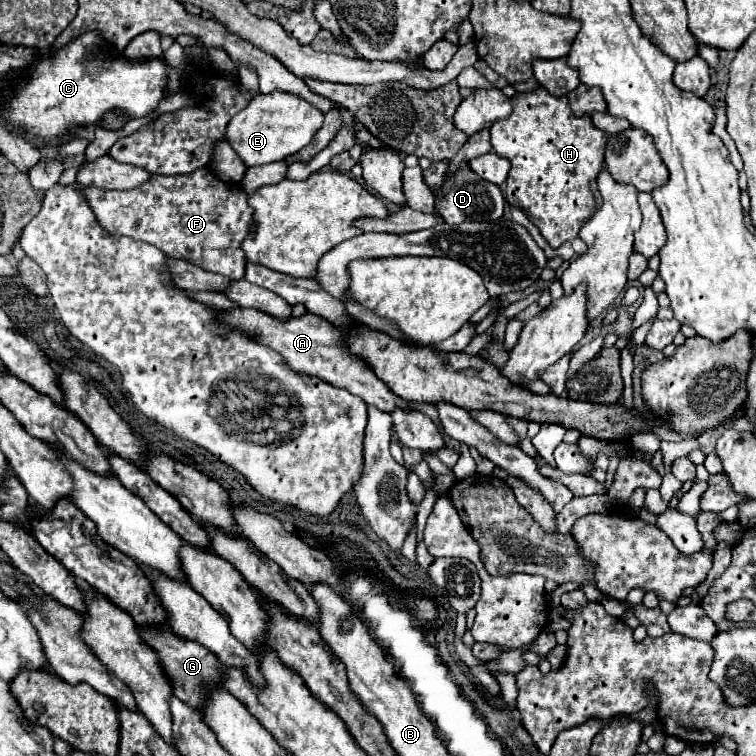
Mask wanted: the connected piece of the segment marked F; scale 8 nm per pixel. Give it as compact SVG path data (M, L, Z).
M210 168L174 178L152 174L148 182L132 190L82 188L82 194L86 194L86 202L90 202L98 224L110 230L110 234L148 242L170 258L194 262L202 270L222 274L230 280L244 278L246 260L240 244L252 224L248 194L240 184L222 182Z

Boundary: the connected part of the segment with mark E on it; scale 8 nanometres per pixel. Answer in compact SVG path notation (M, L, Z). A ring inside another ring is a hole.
M286 92L258 94L256 98L250 100L250 104L242 112L238 112L228 122L226 142L234 148L234 152L242 158L242 162L248 168L262 166L262 164L284 160L286 156L292 156L298 150L302 150L312 140L322 120L324 114L300 96L286 94Z

